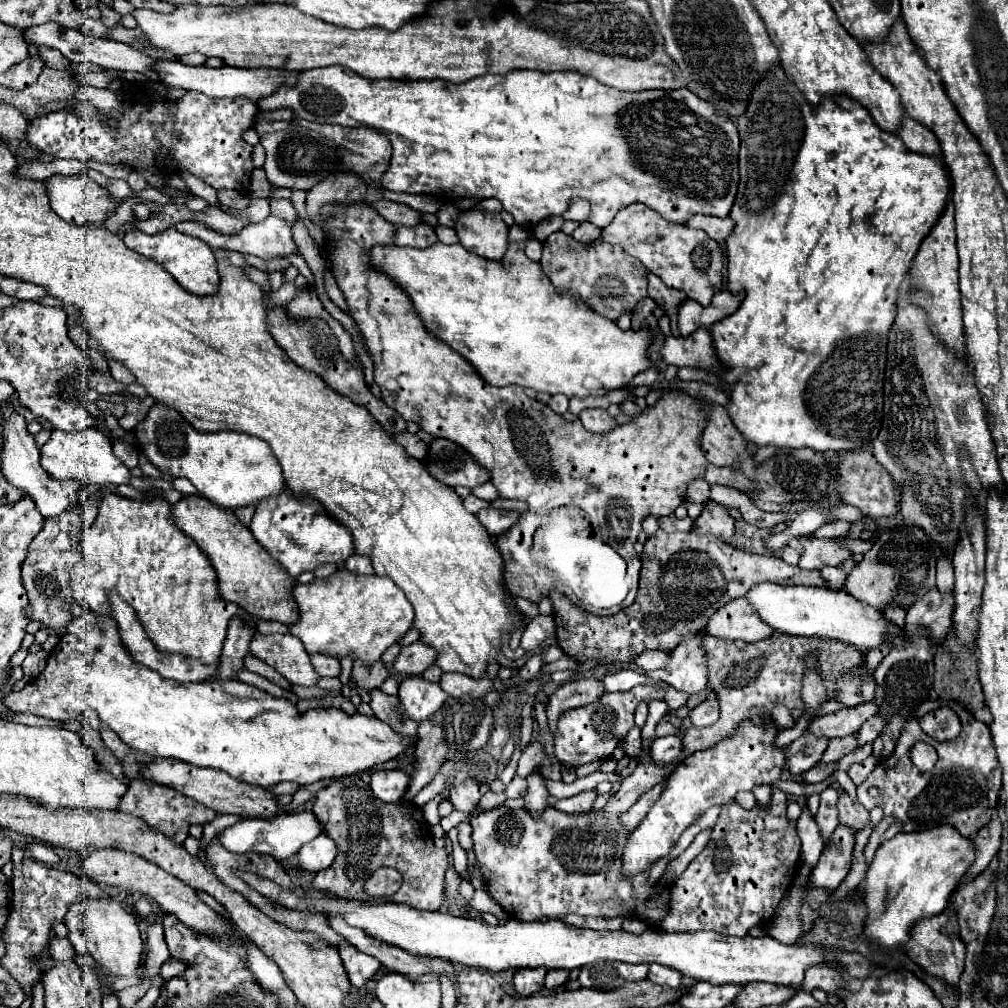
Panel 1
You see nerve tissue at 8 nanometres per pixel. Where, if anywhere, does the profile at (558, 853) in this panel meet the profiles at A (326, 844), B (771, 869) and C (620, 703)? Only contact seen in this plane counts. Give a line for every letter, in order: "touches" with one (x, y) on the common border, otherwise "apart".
A: apart
B: touches (667, 905)
C: apart

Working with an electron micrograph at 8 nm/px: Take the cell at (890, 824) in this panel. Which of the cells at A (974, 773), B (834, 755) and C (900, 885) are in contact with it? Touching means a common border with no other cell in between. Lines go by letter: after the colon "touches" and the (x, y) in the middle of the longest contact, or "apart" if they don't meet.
A: touches (897, 819)
B: apart
C: touches (883, 842)

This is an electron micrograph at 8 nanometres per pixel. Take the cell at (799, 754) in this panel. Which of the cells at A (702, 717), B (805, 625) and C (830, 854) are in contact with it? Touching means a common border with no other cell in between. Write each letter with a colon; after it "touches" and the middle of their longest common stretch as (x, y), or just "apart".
A: apart
B: apart
C: apart

